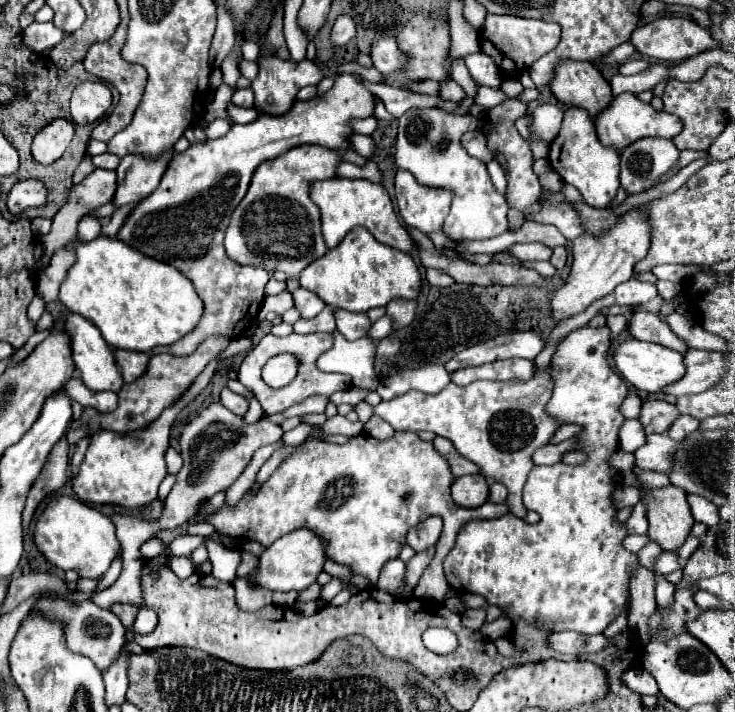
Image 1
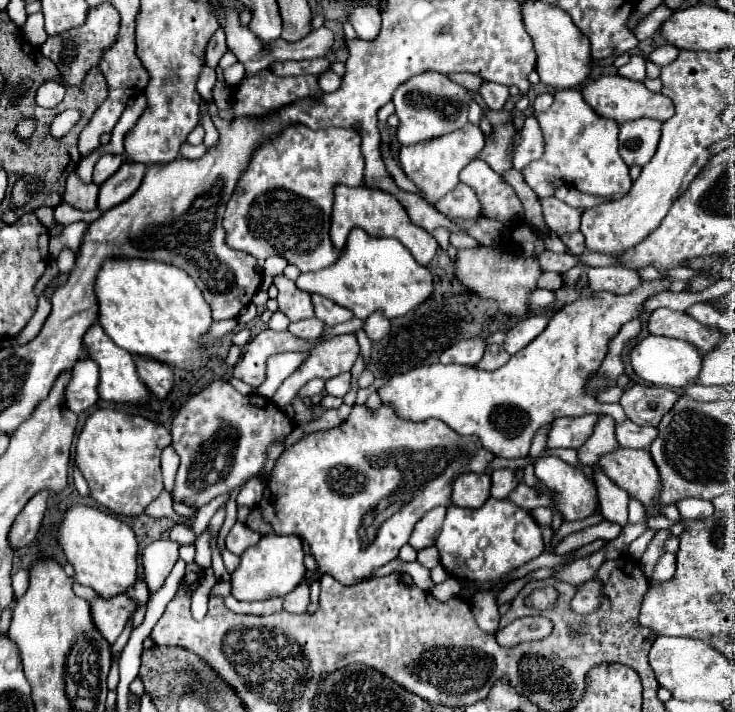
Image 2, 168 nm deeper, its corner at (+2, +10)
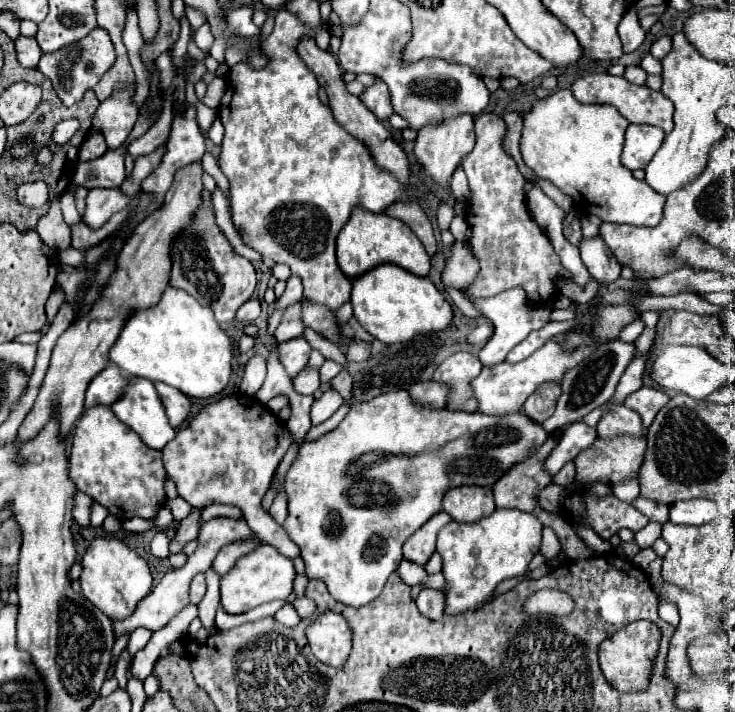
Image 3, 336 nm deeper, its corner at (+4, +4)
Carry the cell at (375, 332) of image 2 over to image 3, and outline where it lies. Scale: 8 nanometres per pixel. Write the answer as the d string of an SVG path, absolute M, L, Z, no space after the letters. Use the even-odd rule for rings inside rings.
M356 339L356 343L350 345L348 351L346 351L346 361L348 361L348 363L360 363L360 361L366 361L366 359L370 357L370 347L372 347L370 343Z

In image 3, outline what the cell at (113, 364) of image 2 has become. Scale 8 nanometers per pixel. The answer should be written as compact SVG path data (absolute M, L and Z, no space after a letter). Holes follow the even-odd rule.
M134 377L124 397L110 407L116 417L132 431L136 431L150 449L164 449L166 443L176 435L176 431L168 423L154 383L148 383L148 379Z

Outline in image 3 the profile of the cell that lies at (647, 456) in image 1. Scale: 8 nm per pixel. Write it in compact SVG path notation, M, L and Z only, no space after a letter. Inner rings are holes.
M610 403L608 411L600 417L596 431L600 437L614 437L618 433L628 433L634 437L644 435L640 415L636 415L636 411L624 407L624 403Z

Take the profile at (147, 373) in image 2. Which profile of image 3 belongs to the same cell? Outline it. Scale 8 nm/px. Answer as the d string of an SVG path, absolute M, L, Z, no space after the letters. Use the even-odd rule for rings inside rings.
M156 383L156 391L160 393L160 399L166 407L166 415L170 419L170 425L174 429L182 427L186 423L186 419L190 417L190 399L182 393L182 391L176 391L174 387L168 387L164 383Z

